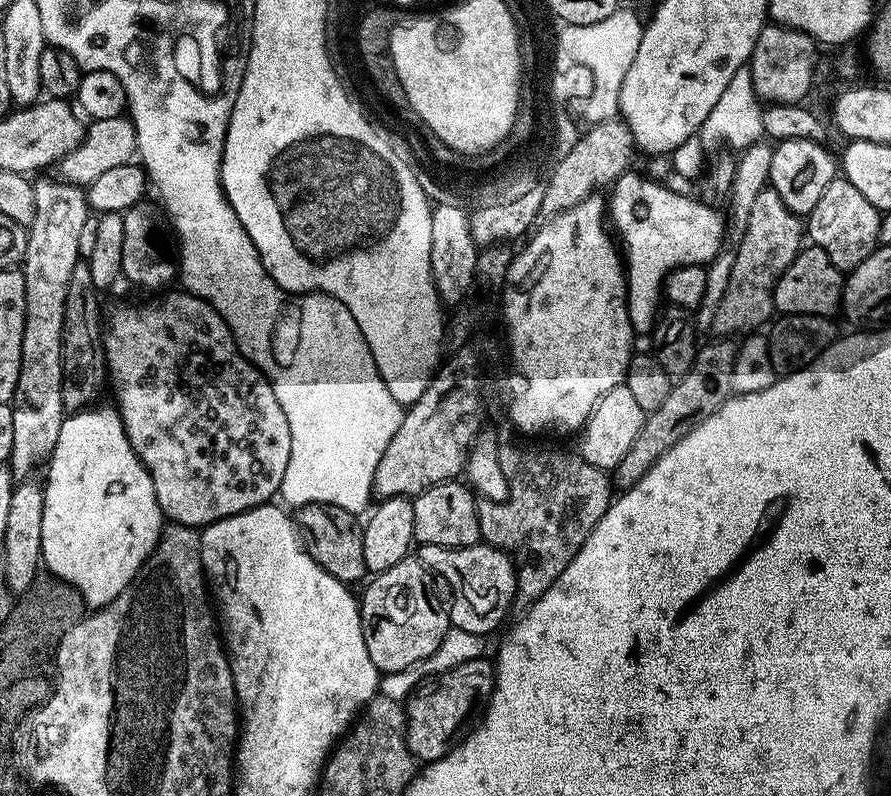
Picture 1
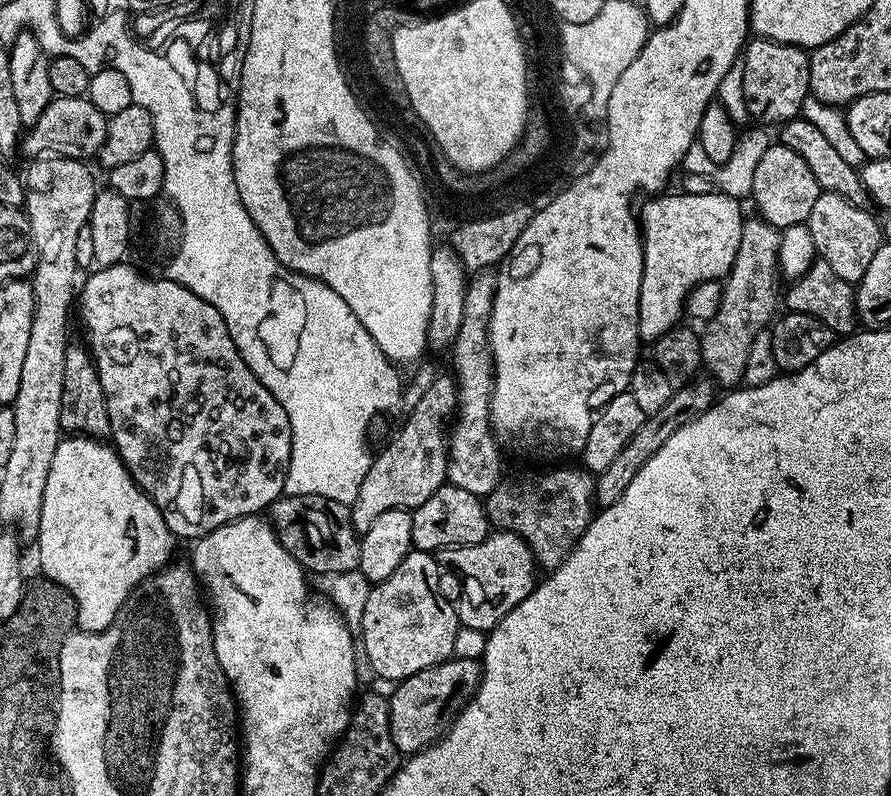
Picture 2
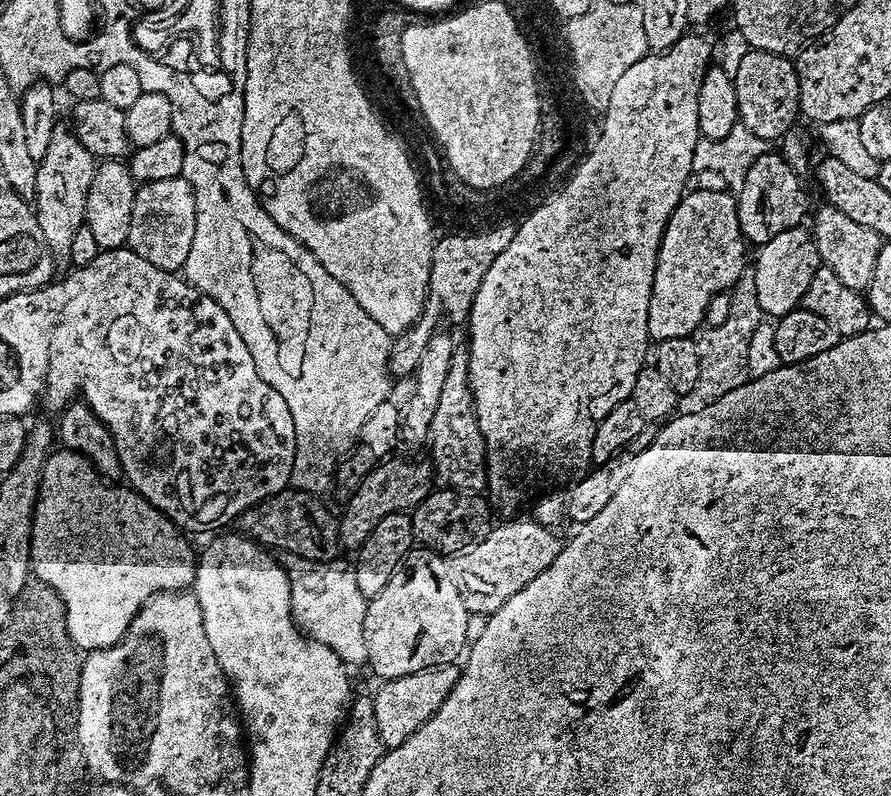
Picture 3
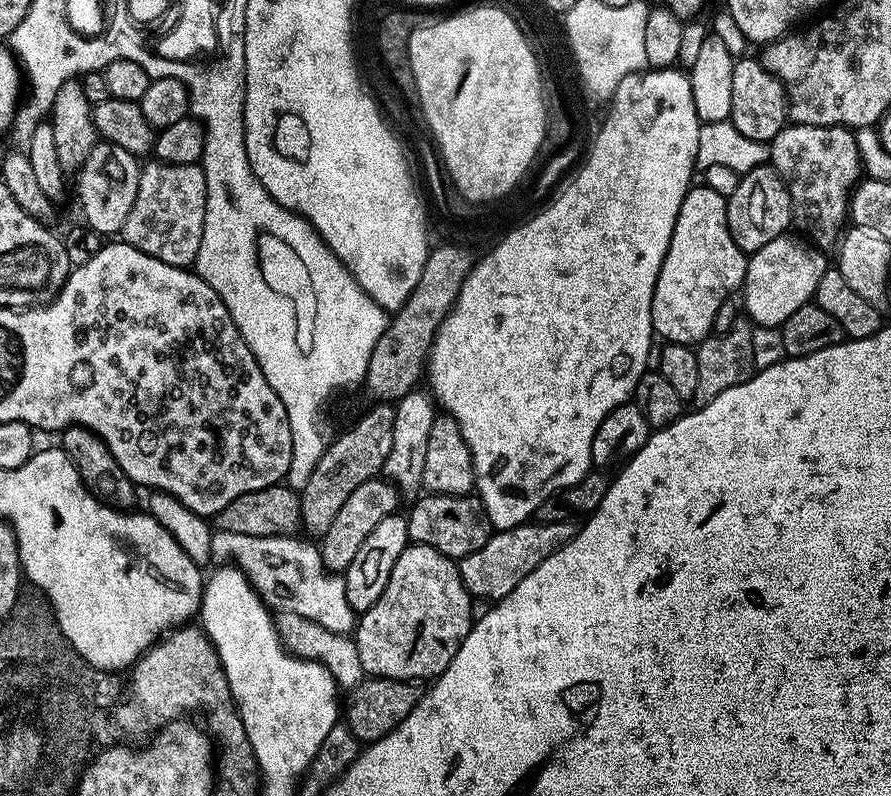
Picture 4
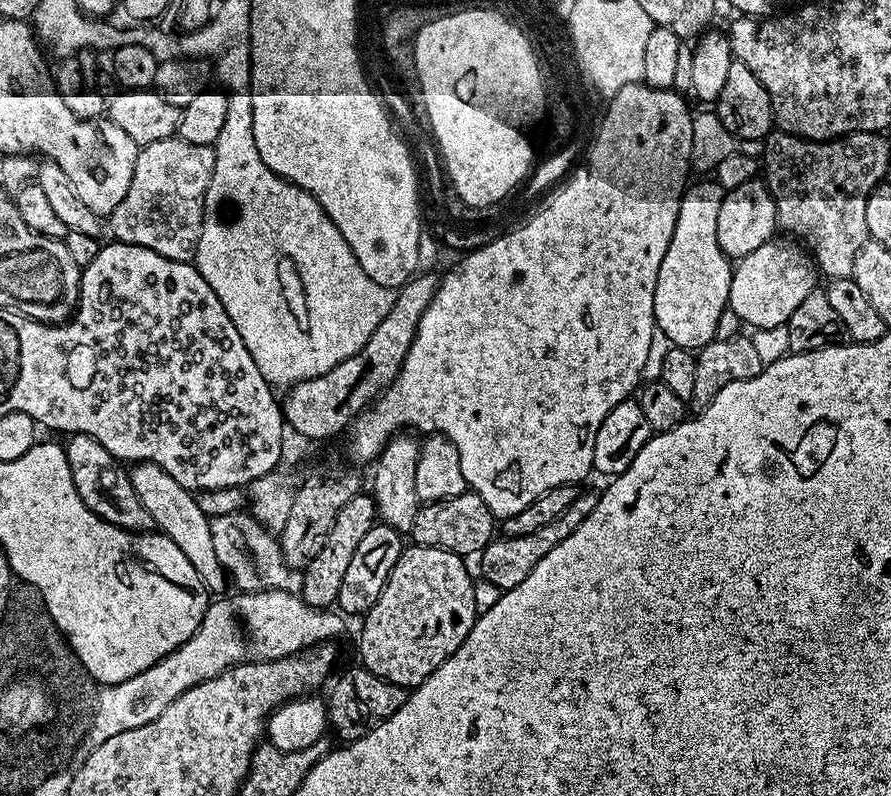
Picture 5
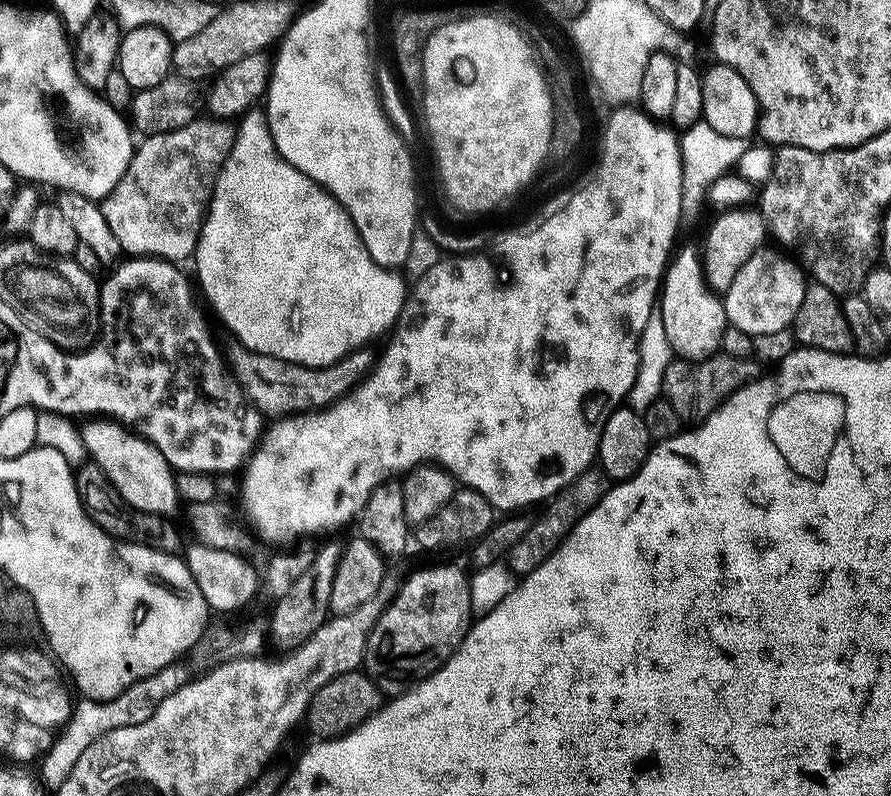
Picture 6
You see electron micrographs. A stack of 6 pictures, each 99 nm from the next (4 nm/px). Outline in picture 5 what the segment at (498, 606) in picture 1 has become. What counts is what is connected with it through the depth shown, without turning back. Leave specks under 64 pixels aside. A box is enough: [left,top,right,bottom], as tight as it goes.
[479,491,597,590]

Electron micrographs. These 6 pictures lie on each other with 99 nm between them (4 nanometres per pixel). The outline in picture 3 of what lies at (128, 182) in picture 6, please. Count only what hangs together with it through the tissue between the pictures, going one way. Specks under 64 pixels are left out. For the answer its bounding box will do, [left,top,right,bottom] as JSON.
[127,175,195,273]

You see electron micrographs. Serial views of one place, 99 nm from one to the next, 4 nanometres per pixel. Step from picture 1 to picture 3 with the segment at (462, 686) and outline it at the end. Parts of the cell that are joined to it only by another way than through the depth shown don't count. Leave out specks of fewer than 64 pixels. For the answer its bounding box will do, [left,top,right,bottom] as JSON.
[372,663,460,749]

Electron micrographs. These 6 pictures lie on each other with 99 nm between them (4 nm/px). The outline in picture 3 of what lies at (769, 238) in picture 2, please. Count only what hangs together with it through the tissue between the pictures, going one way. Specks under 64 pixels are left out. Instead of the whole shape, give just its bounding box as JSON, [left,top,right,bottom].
[679,274,762,412]

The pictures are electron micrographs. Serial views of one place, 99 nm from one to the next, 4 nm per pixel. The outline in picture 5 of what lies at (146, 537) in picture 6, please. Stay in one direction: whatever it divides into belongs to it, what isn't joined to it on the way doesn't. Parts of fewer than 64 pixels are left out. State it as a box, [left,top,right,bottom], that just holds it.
[66,434,156,532]

